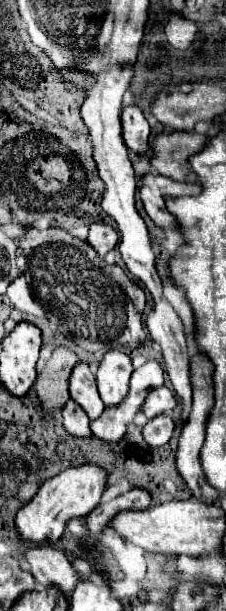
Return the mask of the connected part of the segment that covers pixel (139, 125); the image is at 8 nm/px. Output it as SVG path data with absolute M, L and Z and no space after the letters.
M125 106L121 112L123 122L123 138L129 150L143 154L149 148L149 122L145 120L143 112L137 106Z

